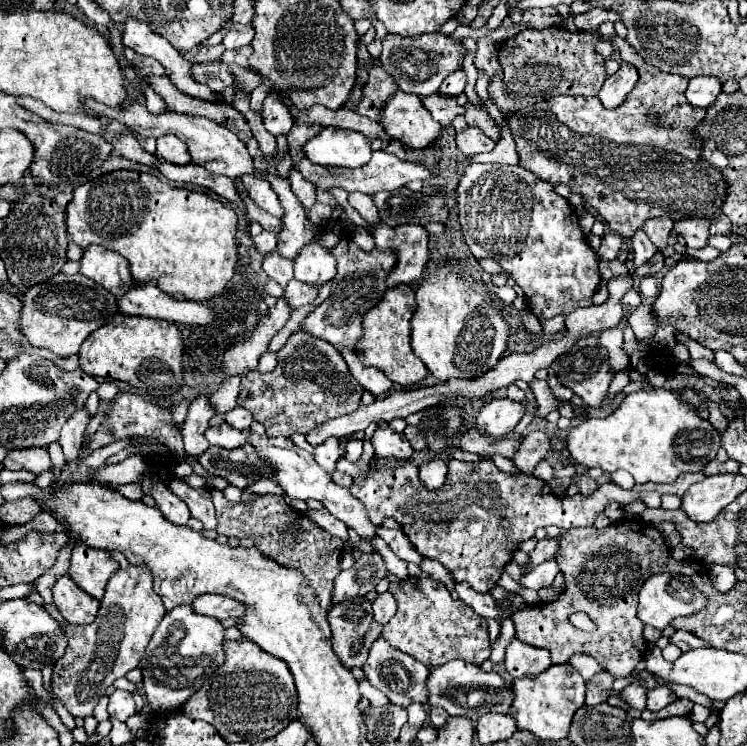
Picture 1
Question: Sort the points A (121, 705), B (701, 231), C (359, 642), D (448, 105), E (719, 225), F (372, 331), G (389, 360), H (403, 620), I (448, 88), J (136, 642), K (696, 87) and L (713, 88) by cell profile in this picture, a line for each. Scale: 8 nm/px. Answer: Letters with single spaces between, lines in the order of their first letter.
A
B
C
D
E
F G
H
I
J
K L

